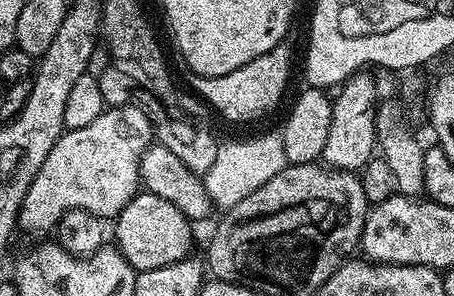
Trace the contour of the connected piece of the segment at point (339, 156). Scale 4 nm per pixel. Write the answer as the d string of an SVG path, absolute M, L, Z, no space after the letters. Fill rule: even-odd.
M355 73L337 88L333 96L332 125L328 128L328 142L322 150L321 162L336 171L361 172L362 166L375 154L378 134L376 113L380 96L378 83L370 73Z

